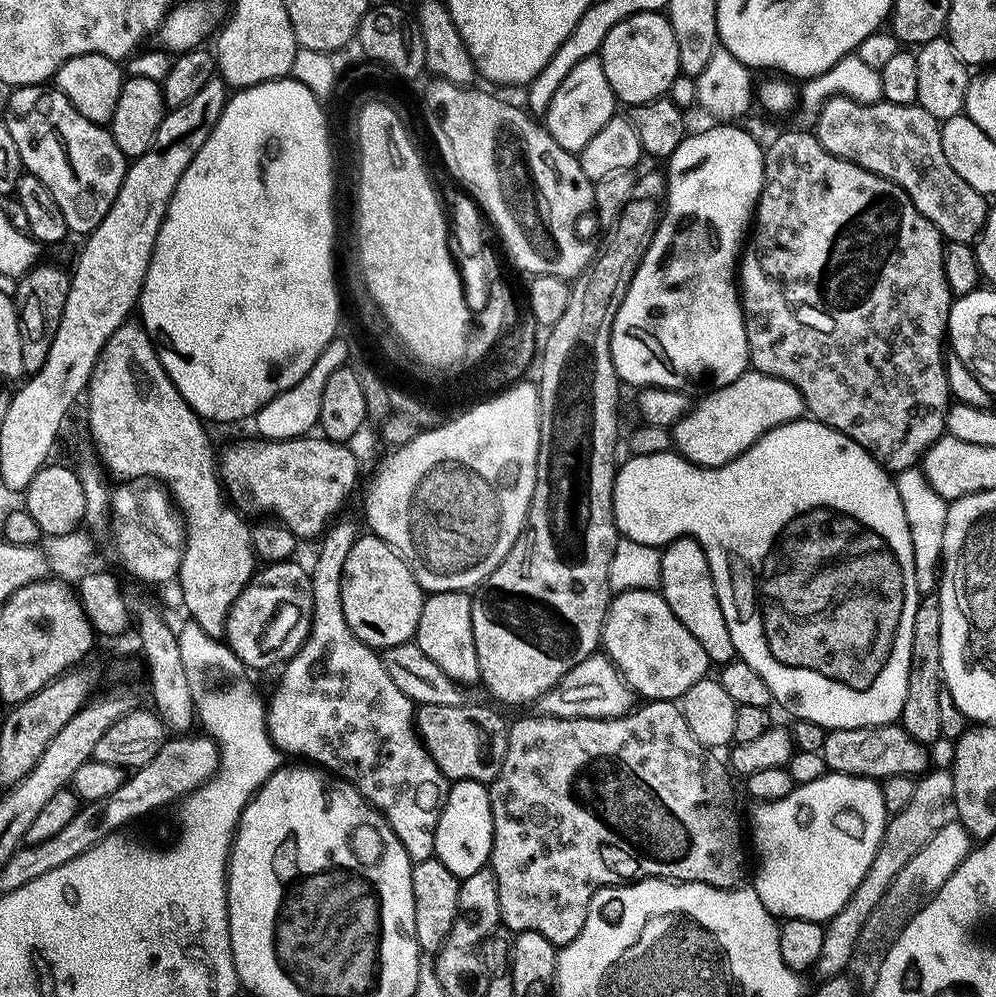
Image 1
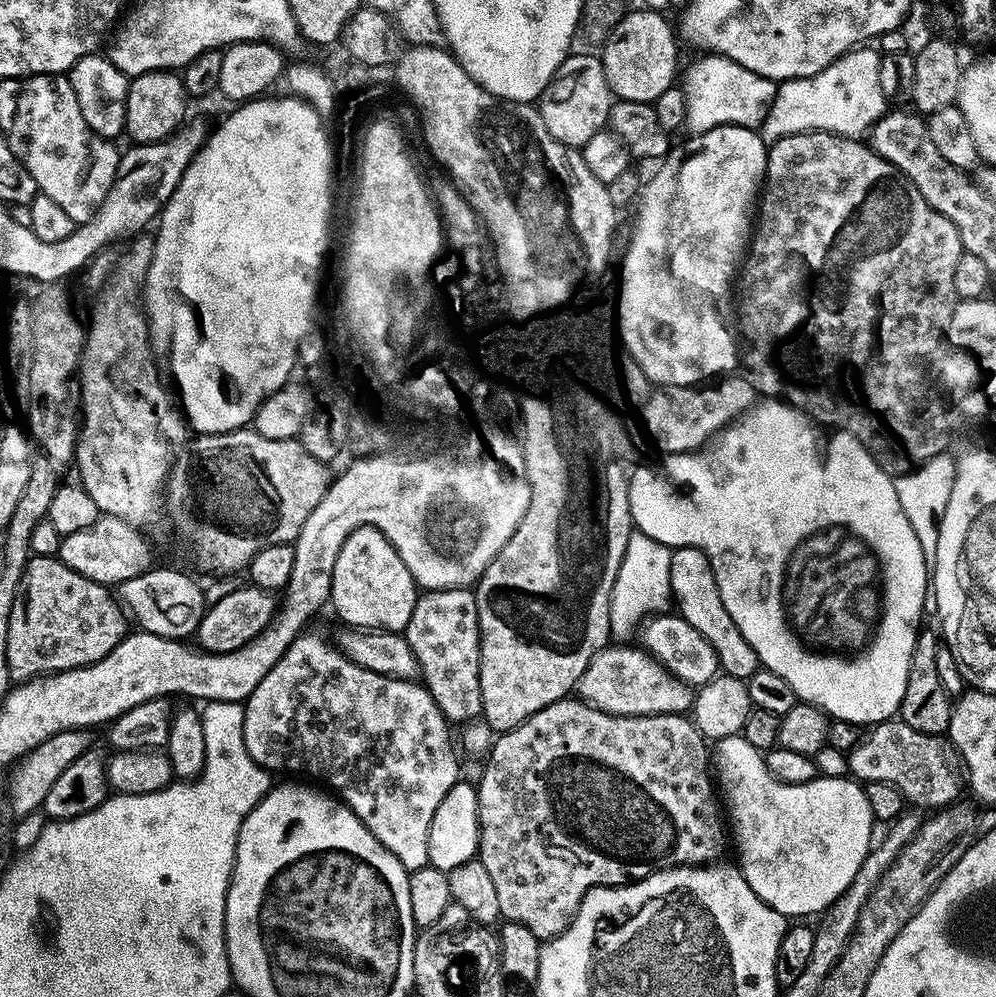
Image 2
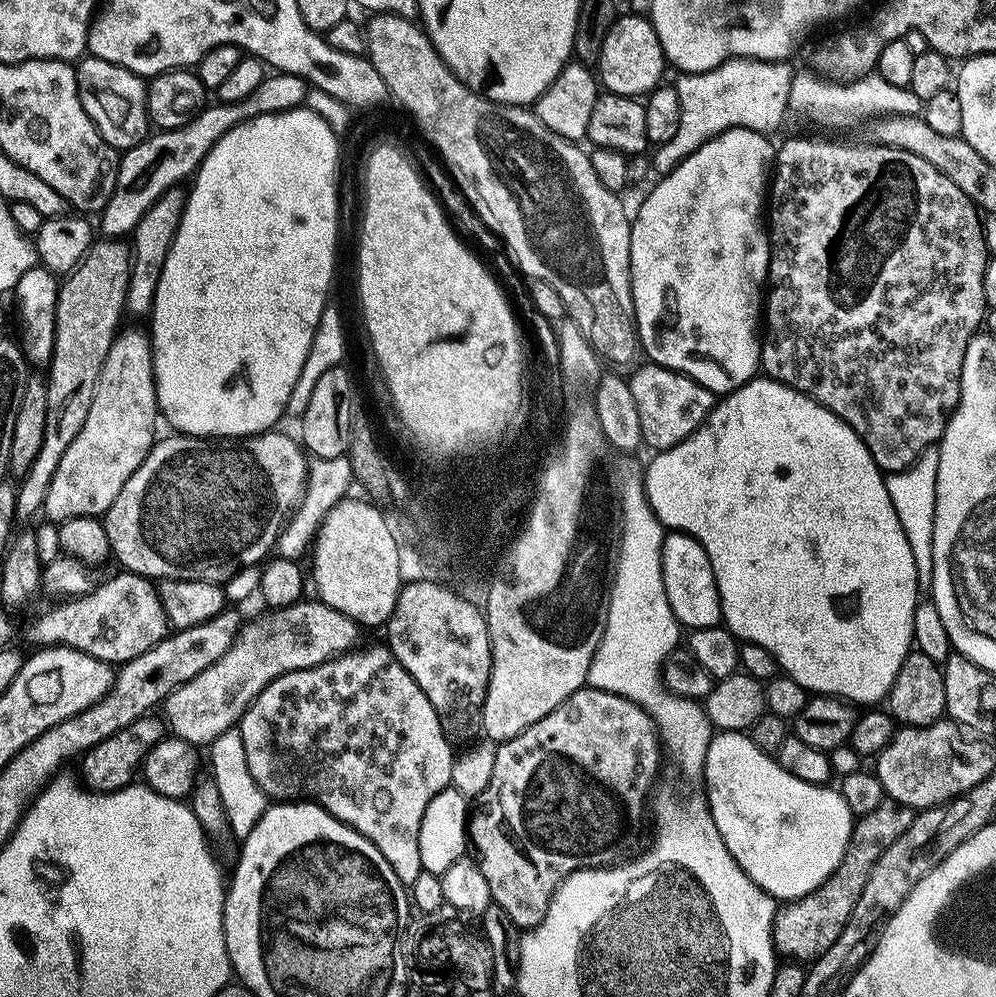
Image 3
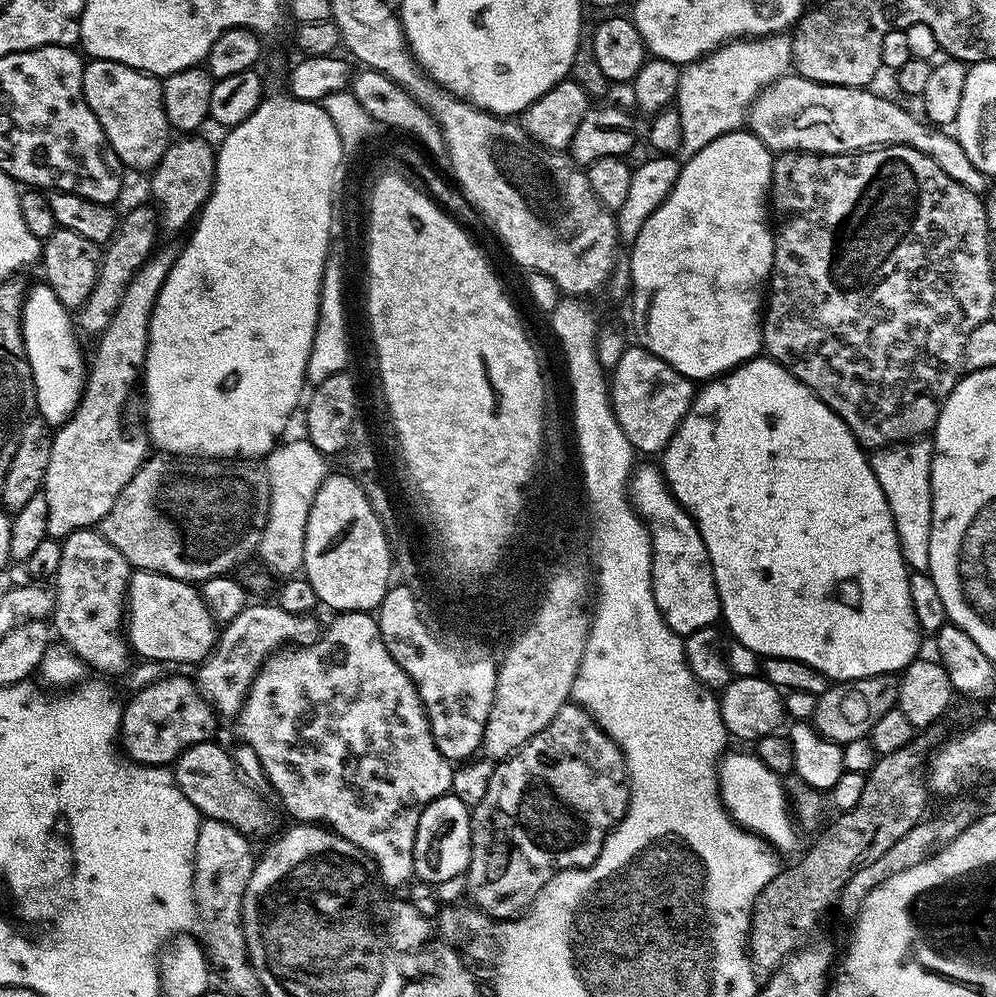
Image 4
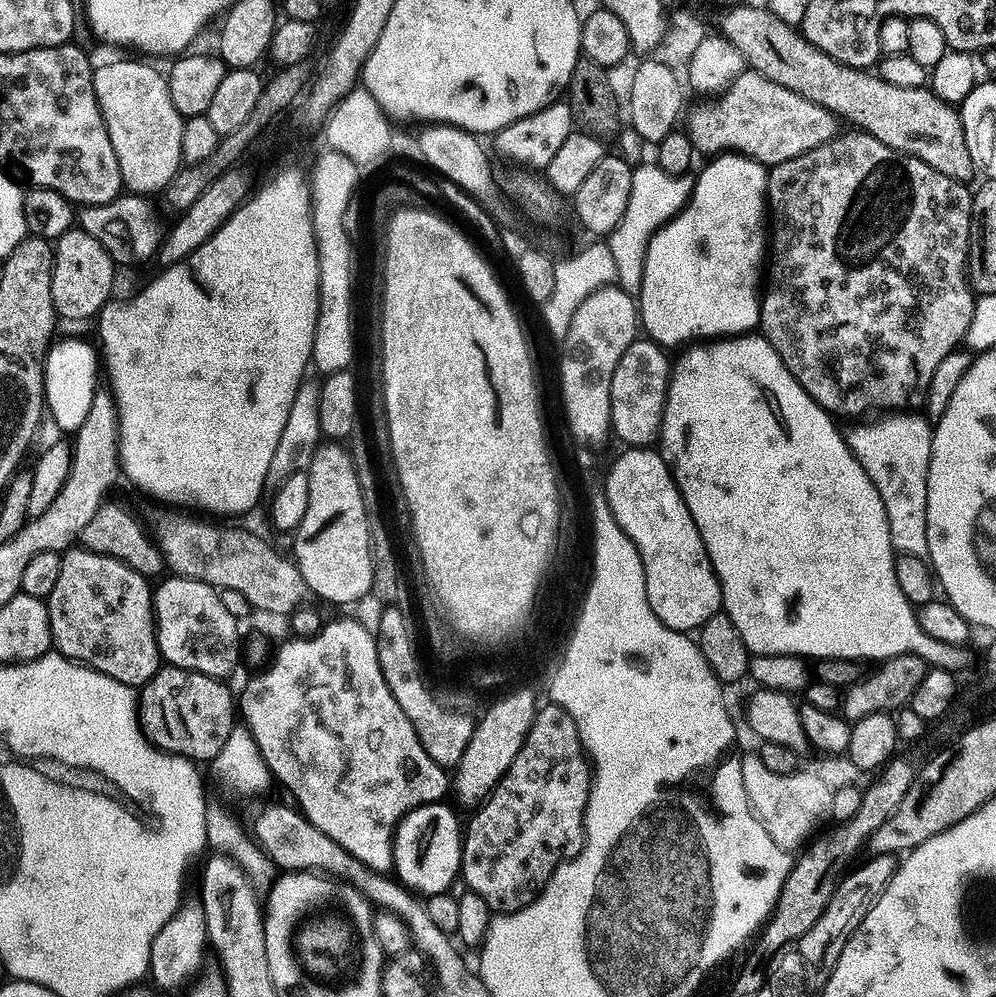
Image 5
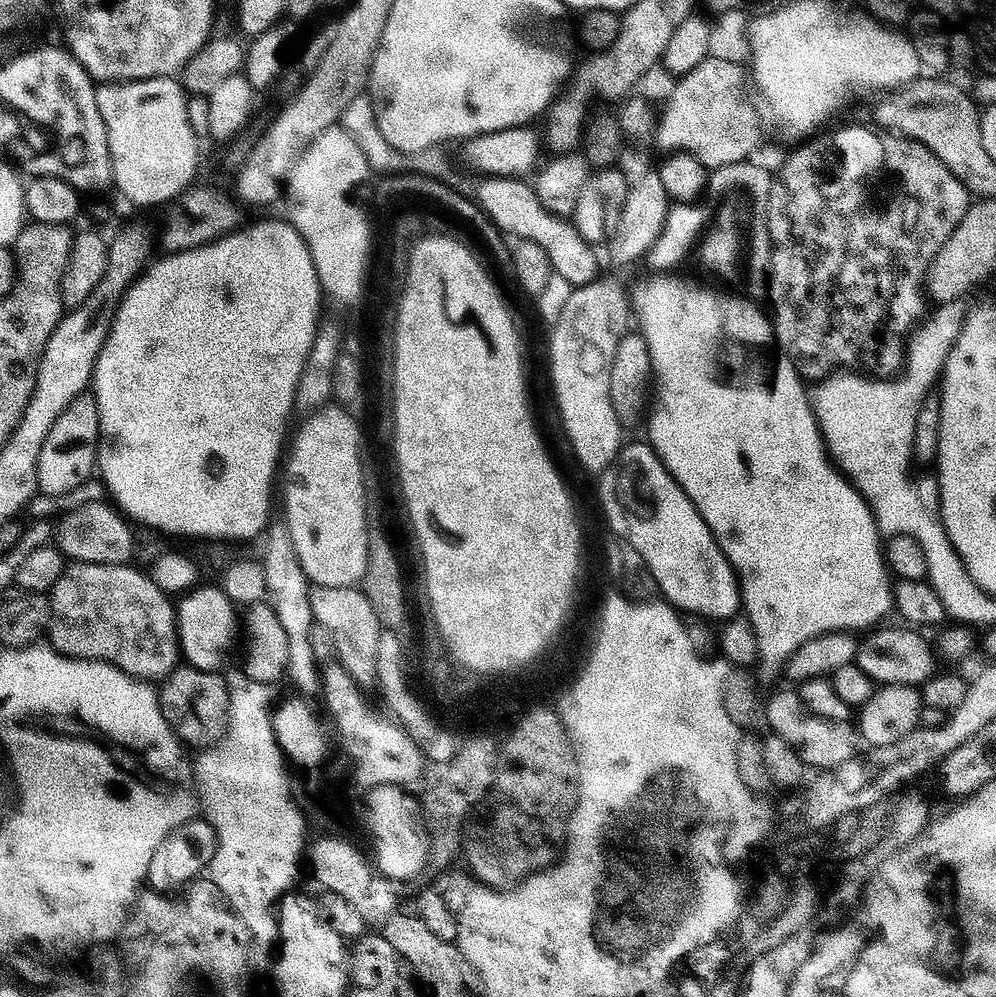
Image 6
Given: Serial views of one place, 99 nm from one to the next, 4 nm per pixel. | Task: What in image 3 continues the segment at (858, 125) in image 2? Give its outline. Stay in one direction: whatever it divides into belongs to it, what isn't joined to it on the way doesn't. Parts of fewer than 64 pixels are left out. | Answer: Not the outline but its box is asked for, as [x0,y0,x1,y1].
[790,70,924,122]

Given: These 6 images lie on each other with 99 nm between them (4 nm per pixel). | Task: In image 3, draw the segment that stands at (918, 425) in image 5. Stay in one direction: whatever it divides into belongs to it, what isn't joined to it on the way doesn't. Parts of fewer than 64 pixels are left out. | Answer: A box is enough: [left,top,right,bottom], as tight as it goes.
[887,447,940,589]

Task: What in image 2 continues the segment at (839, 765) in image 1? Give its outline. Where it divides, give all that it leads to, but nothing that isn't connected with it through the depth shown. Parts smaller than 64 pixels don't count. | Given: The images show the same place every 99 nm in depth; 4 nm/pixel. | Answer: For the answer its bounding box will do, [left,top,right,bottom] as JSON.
[847,718,966,810]

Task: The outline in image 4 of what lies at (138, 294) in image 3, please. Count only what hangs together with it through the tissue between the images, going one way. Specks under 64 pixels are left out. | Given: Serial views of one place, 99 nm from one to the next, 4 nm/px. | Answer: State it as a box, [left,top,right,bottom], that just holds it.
[151,134,218,237]

